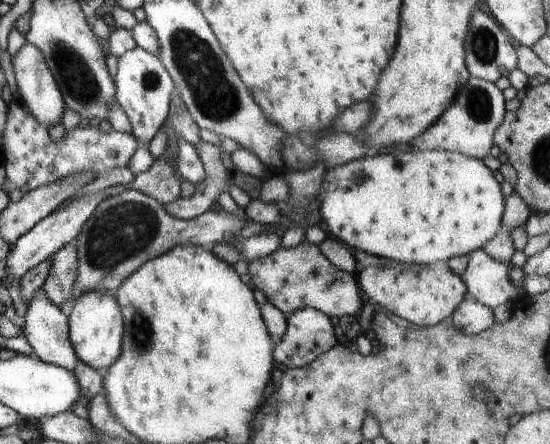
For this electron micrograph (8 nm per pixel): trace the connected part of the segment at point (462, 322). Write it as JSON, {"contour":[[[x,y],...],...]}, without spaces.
{"contour":[[[468,293],[453,311],[453,325],[463,333],[476,335],[490,329],[495,323],[494,311],[476,301]]]}

